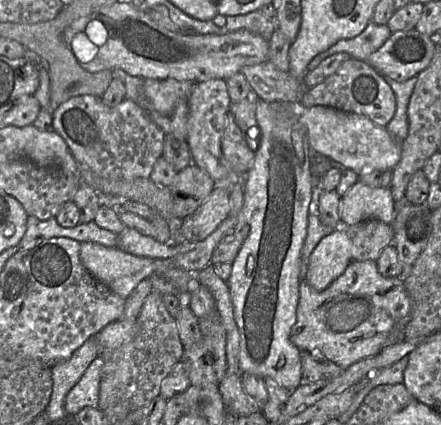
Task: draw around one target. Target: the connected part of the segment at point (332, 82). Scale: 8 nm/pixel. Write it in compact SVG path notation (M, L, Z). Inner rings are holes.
M352 58L345 61L334 74L323 82L308 89L300 105L303 108L327 106L344 112L364 115L380 127L386 127L396 111L395 95L388 83L368 63Z

